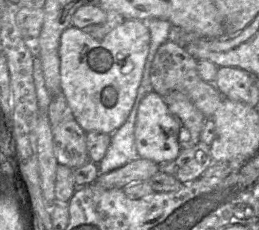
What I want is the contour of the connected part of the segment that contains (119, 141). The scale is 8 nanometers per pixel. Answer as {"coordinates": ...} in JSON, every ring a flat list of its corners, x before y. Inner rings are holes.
{"coordinates":[[145,63,142,80,131,112,125,123,111,134,109,148,98,163,99,174,111,172,140,157,135,145,134,131,140,102,148,93,153,91,150,81,151,67,152,63]]}

